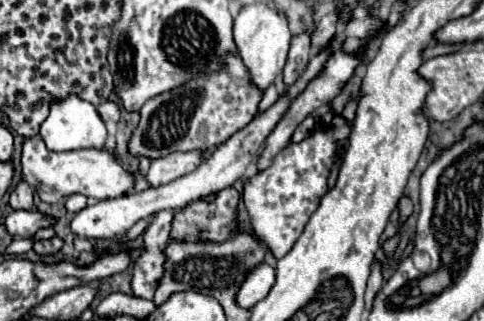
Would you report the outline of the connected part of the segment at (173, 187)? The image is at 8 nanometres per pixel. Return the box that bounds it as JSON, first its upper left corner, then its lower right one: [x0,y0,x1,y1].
[71,49,329,239]

